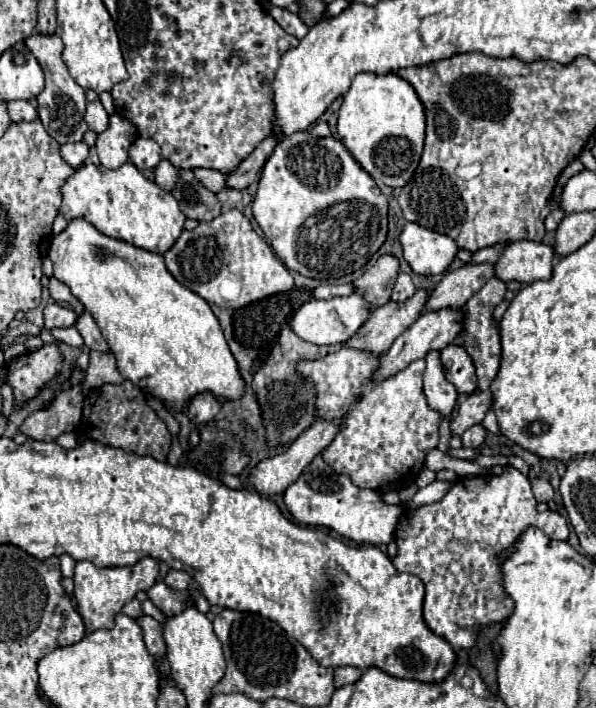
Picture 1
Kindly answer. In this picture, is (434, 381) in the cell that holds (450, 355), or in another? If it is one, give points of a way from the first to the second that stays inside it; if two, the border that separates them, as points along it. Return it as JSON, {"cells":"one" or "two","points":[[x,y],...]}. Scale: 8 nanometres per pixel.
{"cells":"two","points":[[440,351],[441,362],[443,363],[445,369],[445,376],[449,379],[449,382],[453,383],[453,386],[456,386],[458,395],[460,397]]}

